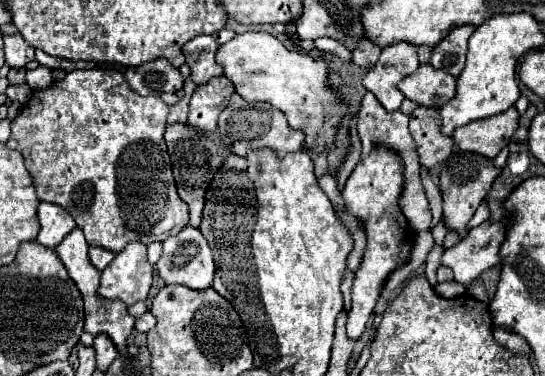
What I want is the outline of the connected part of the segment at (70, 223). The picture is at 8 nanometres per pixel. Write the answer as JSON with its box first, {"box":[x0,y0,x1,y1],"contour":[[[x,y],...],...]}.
{"box":[36,202,76,248],"contour":[[[40,202],[38,222],[40,222],[40,234],[36,242],[46,248],[54,248],[56,244],[60,244],[62,238],[76,226],[72,216],[64,212],[64,208],[52,202]]]}

